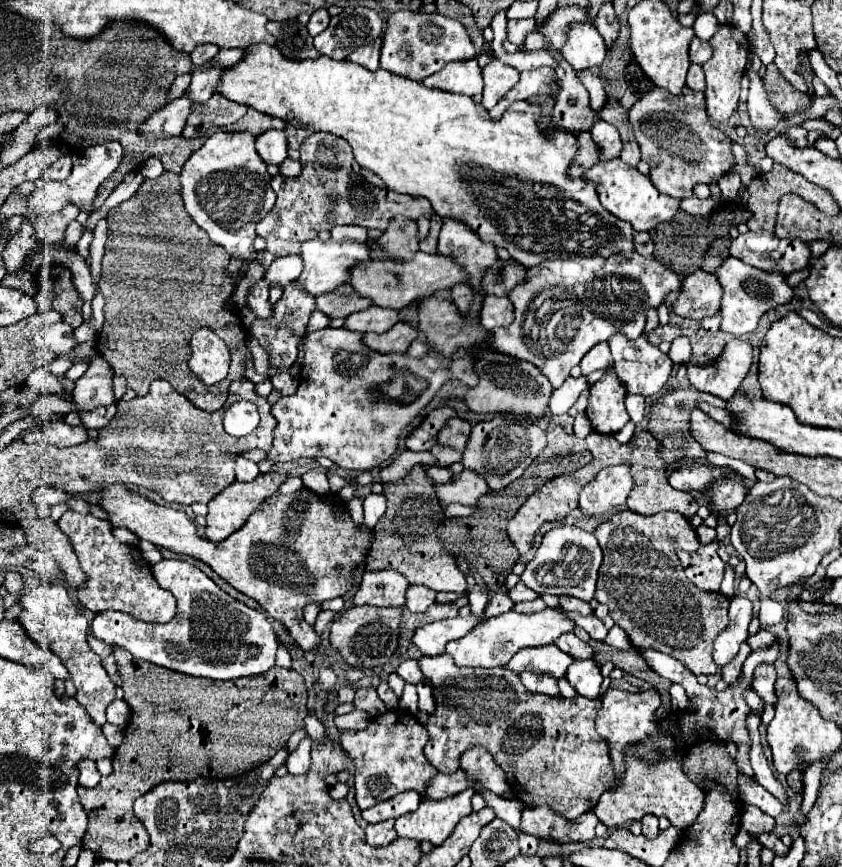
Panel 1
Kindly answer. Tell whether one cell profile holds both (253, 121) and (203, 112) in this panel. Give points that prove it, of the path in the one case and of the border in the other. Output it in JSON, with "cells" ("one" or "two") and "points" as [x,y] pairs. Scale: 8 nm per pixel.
{"cells":"two","points":[[223,129],[225,126],[237,123],[242,117],[244,117],[244,115],[246,115],[249,107]]}

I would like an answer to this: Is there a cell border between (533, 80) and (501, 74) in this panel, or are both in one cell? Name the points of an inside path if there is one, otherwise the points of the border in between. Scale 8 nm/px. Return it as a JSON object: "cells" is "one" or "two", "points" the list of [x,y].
{"cells":"two","points":[[490,112],[518,84],[518,81],[520,80],[520,73]]}

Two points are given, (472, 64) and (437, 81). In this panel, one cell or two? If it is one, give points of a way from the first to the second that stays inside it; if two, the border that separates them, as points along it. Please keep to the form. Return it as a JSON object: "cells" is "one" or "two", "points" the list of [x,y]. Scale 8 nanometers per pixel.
{"cells":"one","points":[[460,80]]}

